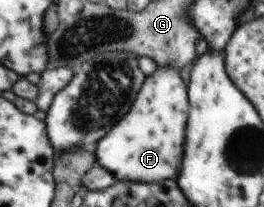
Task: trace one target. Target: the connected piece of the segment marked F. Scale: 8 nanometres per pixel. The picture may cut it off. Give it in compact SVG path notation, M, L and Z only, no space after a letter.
M162 65L154 74L147 76L130 110L111 128L102 140L94 146L96 162L111 172L118 181L135 183L161 183L163 180L177 180L185 154L186 127L189 98L180 73L172 66Z

